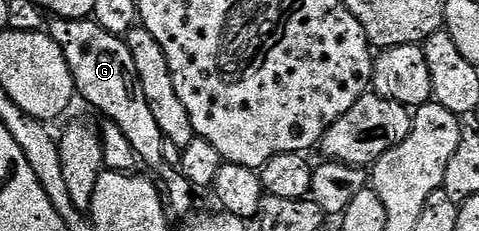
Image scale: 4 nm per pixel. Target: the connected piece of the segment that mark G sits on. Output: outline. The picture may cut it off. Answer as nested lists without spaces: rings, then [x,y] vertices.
[[[54,17],[48,23],[47,32],[67,58],[68,68],[73,76],[74,91],[78,97],[82,97],[99,110],[105,116],[104,119],[119,126],[131,142],[140,163],[143,166],[145,164],[150,173],[155,172],[156,179],[161,178],[159,182],[166,188],[164,191],[172,215],[187,215],[193,206],[193,187],[180,169],[170,166],[163,156],[165,138],[143,92],[142,82],[135,67],[135,58],[124,39],[103,30],[92,18],[73,20]]]

